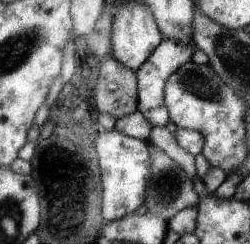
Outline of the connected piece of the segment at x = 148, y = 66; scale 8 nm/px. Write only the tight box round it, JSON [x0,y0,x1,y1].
[137,40,198,127]

